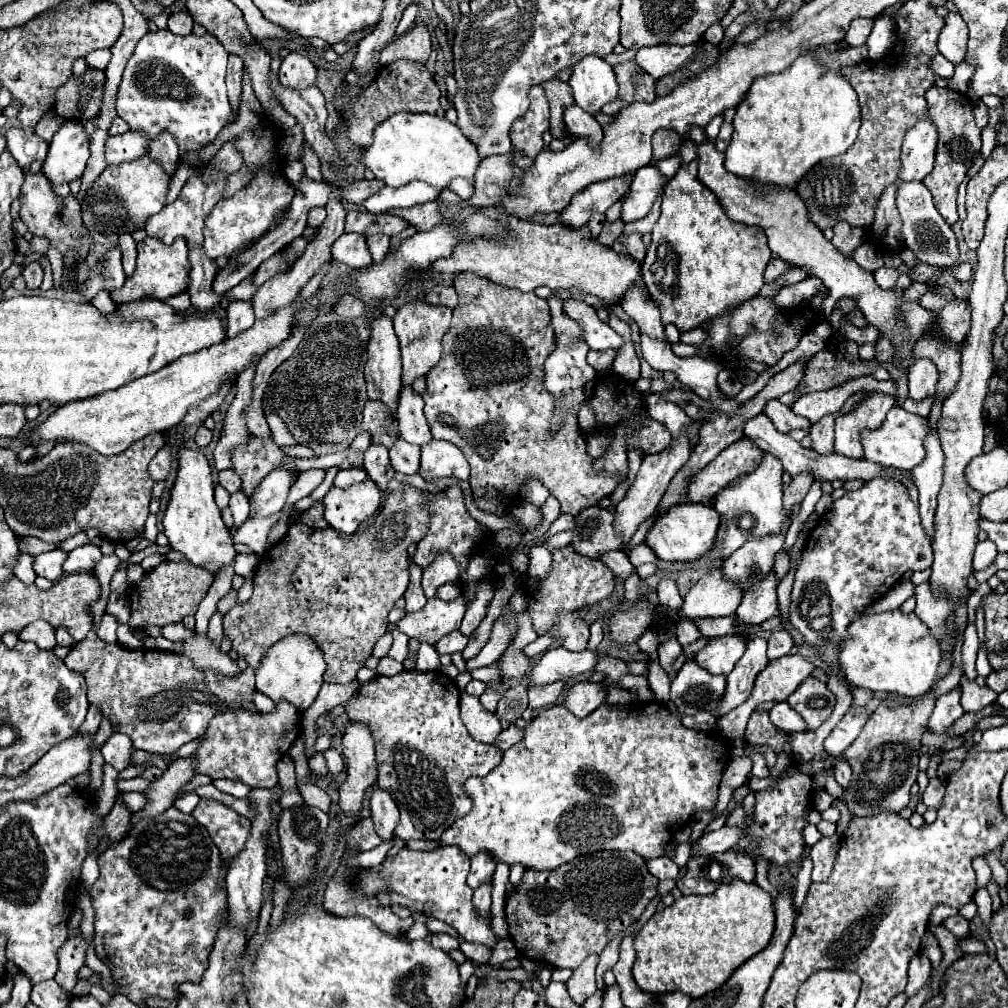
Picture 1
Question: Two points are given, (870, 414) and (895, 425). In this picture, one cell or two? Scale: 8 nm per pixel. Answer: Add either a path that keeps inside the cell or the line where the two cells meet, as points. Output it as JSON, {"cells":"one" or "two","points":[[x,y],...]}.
{"cells":"two","points":[[864,459],[864,449],[863,442],[861,441],[861,435],[865,431],[879,430],[884,425],[888,412],[895,405],[898,404]]}

